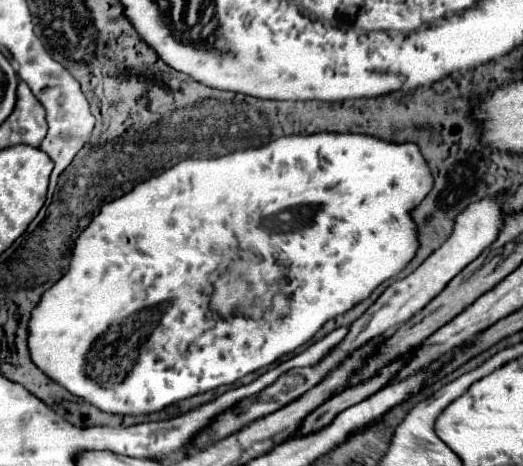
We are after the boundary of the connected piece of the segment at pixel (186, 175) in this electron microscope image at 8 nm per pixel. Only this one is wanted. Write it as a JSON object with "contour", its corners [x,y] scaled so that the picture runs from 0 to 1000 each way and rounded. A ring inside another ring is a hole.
{"contour":[[[614,283],[595,292],[564,288],[564,292],[541,292],[533,300],[522,300],[518,309],[499,318],[453,322],[423,339],[400,339],[400,343],[358,339],[338,356],[315,365],[312,373],[270,391],[243,421],[231,421],[220,433],[201,438],[193,455],[178,468],[178,476],[159,494],[159,502],[143,519],[132,584],[82,631],[78,648],[59,674],[55,687],[59,768],[98,815],[113,820],[136,845],[182,867],[201,884],[224,884],[224,888],[300,884],[335,858],[350,858],[396,837],[411,837],[426,824],[446,824],[449,815],[472,807],[476,798],[507,790],[522,781],[530,768],[537,768],[541,760],[560,755],[568,742],[587,734],[625,687],[660,674],[671,657],[698,644],[732,601],[755,597],[778,571],[778,562],[797,541],[797,489],[786,472],[786,451],[816,421],[824,395],[828,382],[820,356],[813,352],[793,309],[748,309],[698,288],[633,288],[633,283]],[[641,433],[648,438],[648,455],[641,455],[637,446],[633,459],[625,438],[641,438]],[[564,464],[572,468],[572,476],[560,476]],[[516,562],[530,562],[541,575],[541,588],[551,601],[551,607],[533,612],[535,624],[522,642],[520,672],[497,670],[499,680],[488,680],[484,674],[476,682],[447,674],[447,661],[478,652],[488,637],[501,637],[511,627],[512,612],[526,605],[526,597],[509,597],[507,579],[514,575]],[[455,584],[461,597],[457,605],[447,599],[447,588]],[[463,607],[484,609],[478,629],[455,629],[459,622],[455,616]]]}

